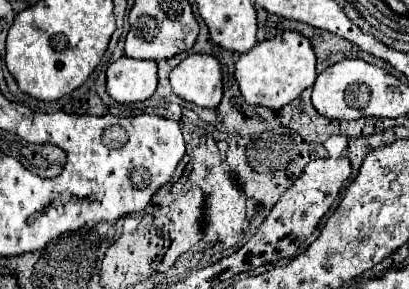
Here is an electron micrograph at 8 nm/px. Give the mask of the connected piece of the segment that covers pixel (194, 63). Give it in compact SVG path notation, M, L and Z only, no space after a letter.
M189 54L169 74L175 94L203 108L215 108L223 96L221 66L211 54Z

